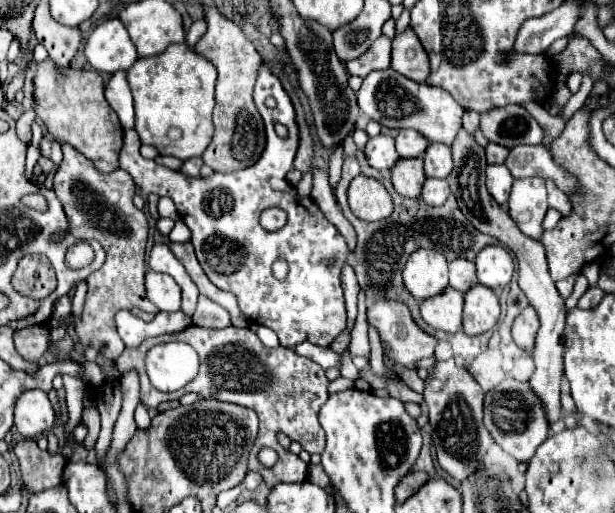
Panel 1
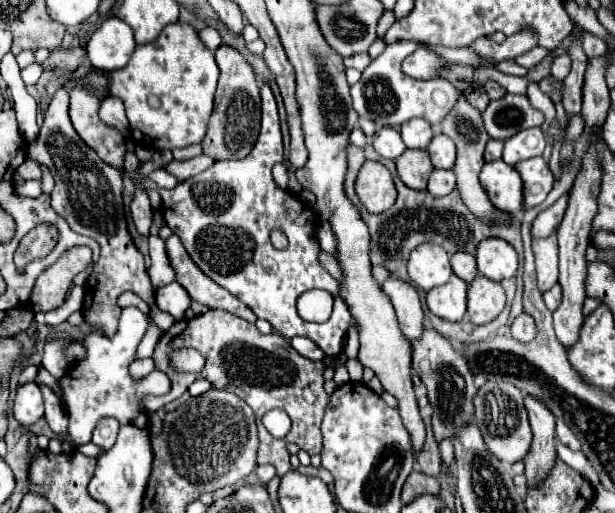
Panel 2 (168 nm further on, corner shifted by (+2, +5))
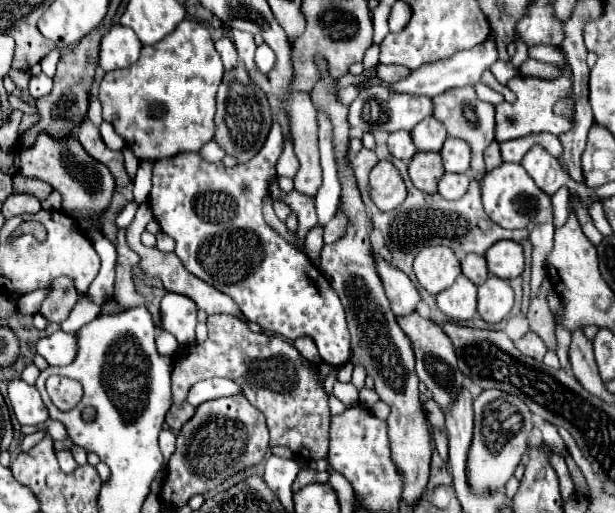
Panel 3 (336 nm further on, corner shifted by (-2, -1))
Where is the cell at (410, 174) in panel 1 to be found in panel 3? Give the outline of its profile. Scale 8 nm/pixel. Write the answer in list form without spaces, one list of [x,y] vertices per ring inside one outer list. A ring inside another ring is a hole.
[[[417,152],[409,164],[411,182],[429,194],[437,192],[437,184],[445,174],[439,152]]]

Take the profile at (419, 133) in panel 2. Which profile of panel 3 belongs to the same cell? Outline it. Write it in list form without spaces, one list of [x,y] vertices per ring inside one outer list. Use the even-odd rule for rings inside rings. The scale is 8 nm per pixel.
[[[429,116],[421,124],[417,124],[417,128],[413,128],[411,134],[413,134],[415,146],[419,150],[429,150],[429,152],[439,152],[447,138],[445,126],[433,116]]]

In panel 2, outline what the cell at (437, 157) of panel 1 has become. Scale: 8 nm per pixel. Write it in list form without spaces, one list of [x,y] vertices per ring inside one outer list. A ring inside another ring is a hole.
[[[437,134],[429,146],[427,152],[431,156],[431,162],[435,168],[451,168],[455,162],[455,146],[451,138],[445,138],[443,134]]]

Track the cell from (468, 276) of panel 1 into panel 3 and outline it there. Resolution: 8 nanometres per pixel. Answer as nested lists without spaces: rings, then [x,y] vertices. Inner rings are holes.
[[[465,254],[465,258],[461,260],[461,270],[463,274],[473,280],[473,284],[481,284],[483,280],[487,280],[489,276],[489,270],[487,270],[487,262],[483,256],[477,256],[477,254]]]

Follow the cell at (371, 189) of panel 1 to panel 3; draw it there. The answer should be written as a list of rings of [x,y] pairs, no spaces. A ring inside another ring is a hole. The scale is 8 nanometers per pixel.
[[[391,160],[377,162],[377,166],[369,174],[369,184],[371,184],[371,200],[377,204],[377,208],[385,212],[397,208],[407,196],[405,182]]]

